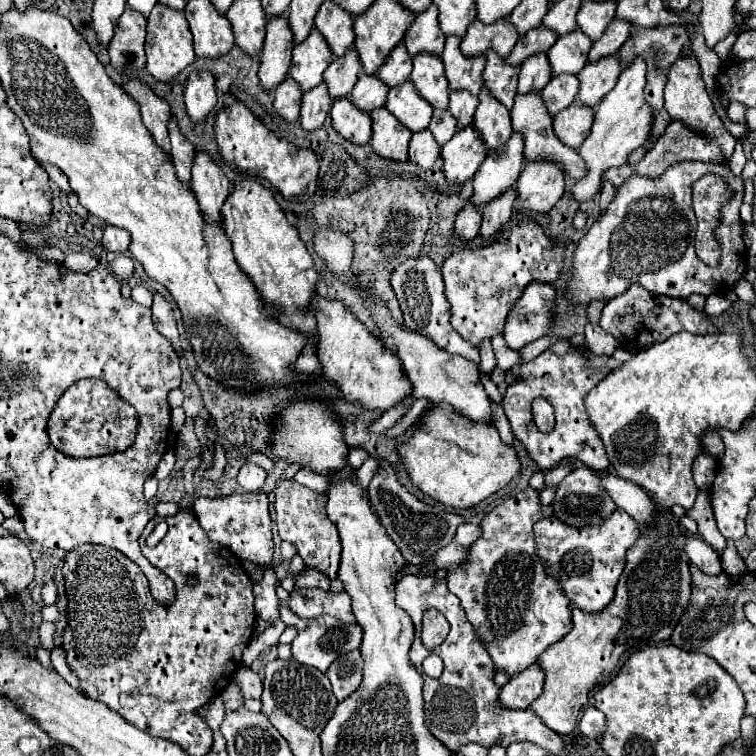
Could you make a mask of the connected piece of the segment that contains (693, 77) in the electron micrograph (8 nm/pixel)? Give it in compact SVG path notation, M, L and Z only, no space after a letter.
M681 55L667 73L667 85L665 85L665 109L669 111L673 121L681 121L685 123L689 129L703 133L707 139L713 139L719 143L719 147L725 151L725 155L731 155L735 149L737 139L723 127L707 91L705 91L705 83L701 77L701 67L699 61L693 55Z

